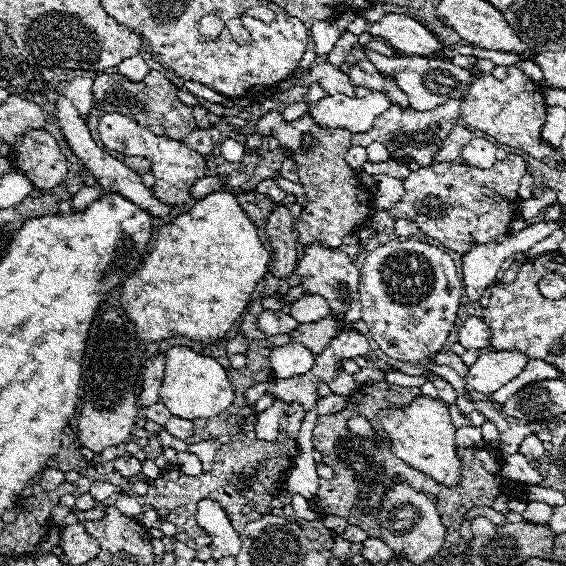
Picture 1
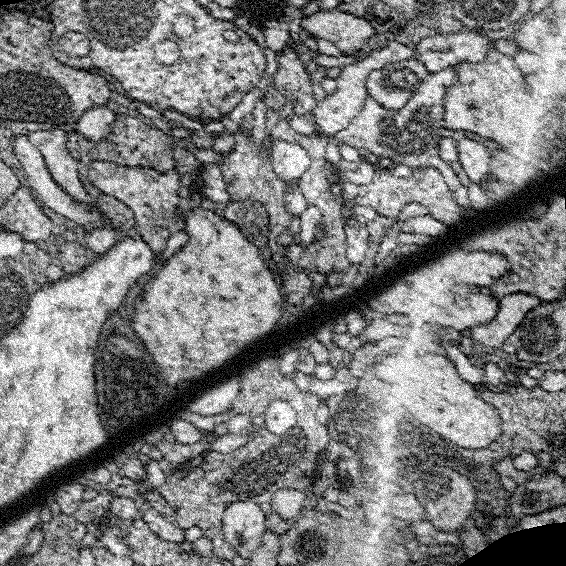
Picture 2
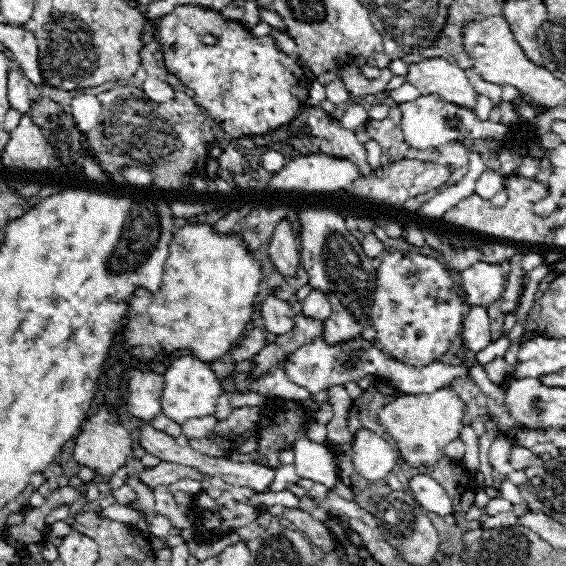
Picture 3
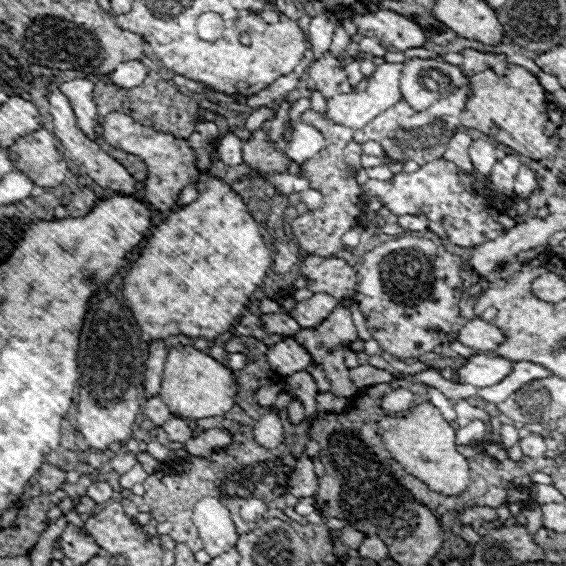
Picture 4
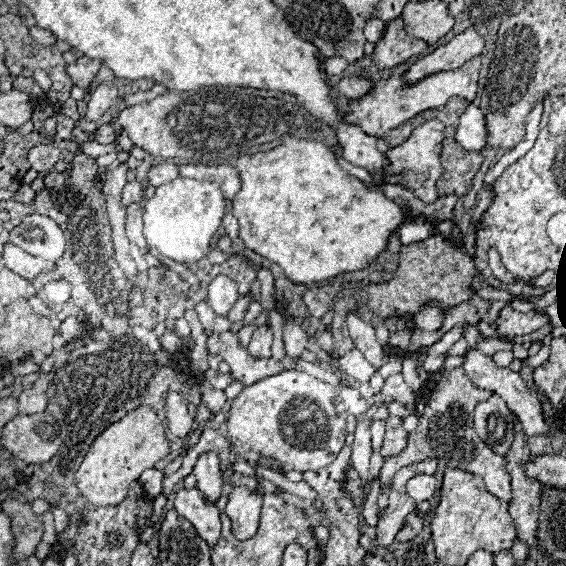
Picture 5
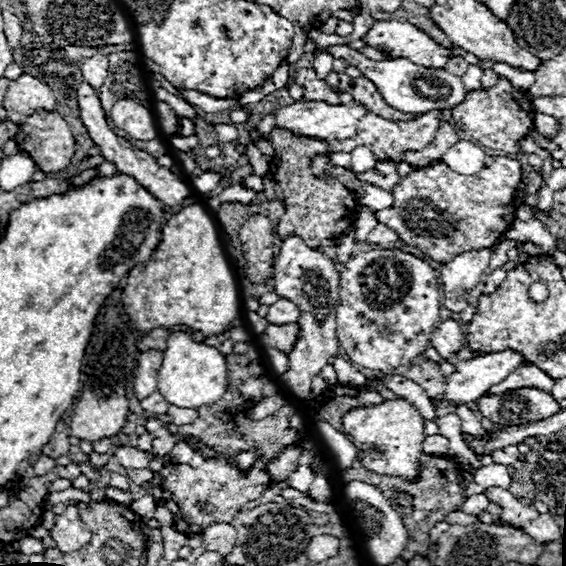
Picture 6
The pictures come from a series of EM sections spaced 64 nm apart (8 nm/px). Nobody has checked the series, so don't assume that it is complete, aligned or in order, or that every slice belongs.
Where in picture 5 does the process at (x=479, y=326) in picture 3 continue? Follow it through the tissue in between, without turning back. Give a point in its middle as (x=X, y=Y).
(x=244, y=508)

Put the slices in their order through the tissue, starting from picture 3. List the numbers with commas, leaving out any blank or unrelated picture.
3, 6, 1, 4, 2, 5

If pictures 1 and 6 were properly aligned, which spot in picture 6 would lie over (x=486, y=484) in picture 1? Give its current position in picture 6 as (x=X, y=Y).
(x=459, y=490)

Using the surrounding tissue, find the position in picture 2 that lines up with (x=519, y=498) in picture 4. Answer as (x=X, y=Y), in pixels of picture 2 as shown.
(x=547, y=437)

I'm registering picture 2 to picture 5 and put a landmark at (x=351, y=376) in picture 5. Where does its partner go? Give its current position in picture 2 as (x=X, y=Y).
(x=365, y=237)

